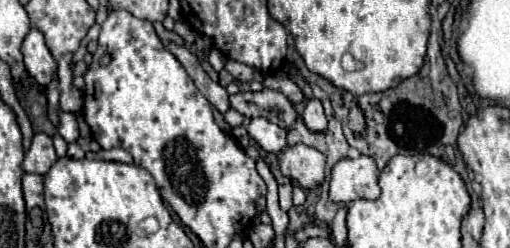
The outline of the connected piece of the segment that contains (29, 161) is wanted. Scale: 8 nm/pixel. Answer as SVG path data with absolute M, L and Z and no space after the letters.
M36 134L34 140L32 140L32 146L30 150L26 152L24 156L24 162L22 162L22 170L24 172L30 172L30 174L40 174L44 176L52 164L58 160L56 152L54 152L54 146L52 146L52 138L46 136L46 134Z

